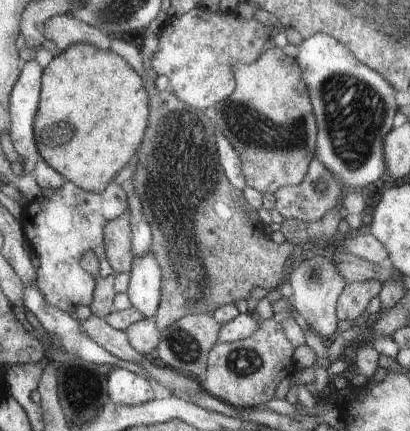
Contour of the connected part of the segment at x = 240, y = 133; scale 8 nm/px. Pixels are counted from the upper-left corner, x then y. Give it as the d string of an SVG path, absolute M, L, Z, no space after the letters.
M273 46L251 63L236 61L232 98L216 104L224 118L222 134L240 152L248 187L275 194L280 187L299 185L315 156L316 120L299 62L282 47Z

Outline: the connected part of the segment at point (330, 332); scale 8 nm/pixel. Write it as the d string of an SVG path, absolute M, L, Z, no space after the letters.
M322 256L303 261L298 268L290 271L287 280L292 287L291 301L311 331L330 342L338 334L337 300L346 286L346 281L339 275L335 263Z

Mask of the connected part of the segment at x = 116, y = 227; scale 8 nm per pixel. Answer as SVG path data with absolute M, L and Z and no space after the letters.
M126 211L122 216L108 221L106 226L106 253L107 261L114 267L114 272L130 272L131 264L133 263L133 252L131 238L134 236L134 231L131 226L131 214Z

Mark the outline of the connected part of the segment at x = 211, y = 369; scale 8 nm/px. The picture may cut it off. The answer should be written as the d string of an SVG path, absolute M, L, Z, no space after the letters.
M275 319L259 320L259 327L250 335L250 338L240 339L233 343L217 342L208 354L205 361L208 372L206 379L201 382L204 392L212 395L226 404L232 404L237 409L250 408L270 400L276 392L276 386L288 376L296 372L293 361L295 346L285 335L283 324Z

